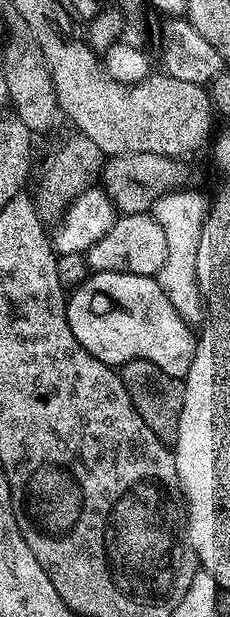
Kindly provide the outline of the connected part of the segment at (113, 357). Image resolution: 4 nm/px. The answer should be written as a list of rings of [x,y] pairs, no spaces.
[[[122,271],[90,274],[68,292],[65,312],[75,341],[108,367],[120,369],[132,359],[142,359],[159,365],[163,373],[171,373],[171,377],[180,380],[191,369],[198,336],[194,328],[175,313],[175,305],[167,301],[156,278]]]

